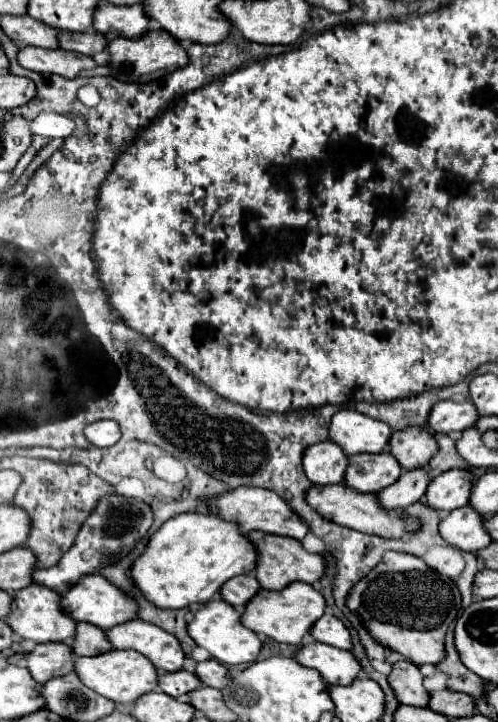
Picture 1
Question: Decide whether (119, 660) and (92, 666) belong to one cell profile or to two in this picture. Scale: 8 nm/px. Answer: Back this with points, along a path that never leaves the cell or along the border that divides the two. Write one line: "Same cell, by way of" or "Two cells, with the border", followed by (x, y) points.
Same cell, by way of (106, 666)

